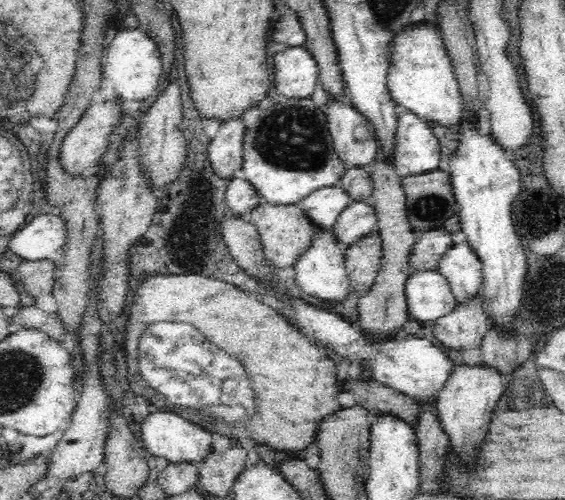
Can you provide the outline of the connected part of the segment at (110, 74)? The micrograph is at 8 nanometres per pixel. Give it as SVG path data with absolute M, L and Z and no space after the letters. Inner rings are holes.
M140 26L119 27L112 32L111 42L102 58L102 71L102 76L113 83L118 96L141 102L157 90L159 79L164 74L159 45Z

